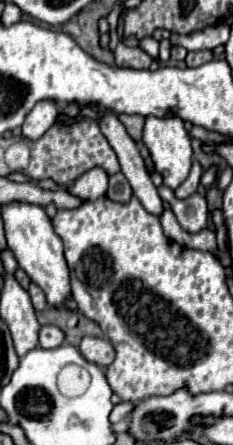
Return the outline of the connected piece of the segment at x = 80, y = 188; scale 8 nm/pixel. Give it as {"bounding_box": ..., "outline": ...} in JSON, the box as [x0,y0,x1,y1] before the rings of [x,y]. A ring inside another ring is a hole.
{"bounding_box":[69,169,109,201],"outline":[[[91,169],[83,173],[83,177],[79,177],[79,181],[75,181],[75,185],[69,191],[87,201],[95,201],[107,195],[107,181],[109,177],[107,173],[103,173],[103,169]]]}

